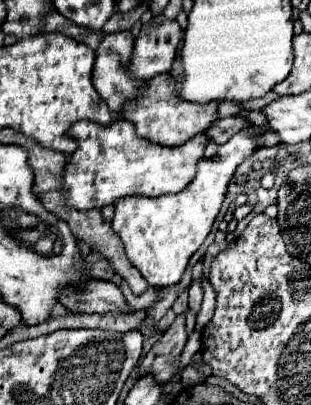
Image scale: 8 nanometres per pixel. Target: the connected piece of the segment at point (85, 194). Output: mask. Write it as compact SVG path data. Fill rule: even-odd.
M115 119L109 127L79 121L71 129L71 137L79 141L79 147L67 161L63 193L67 195L67 205L73 209L101 209L121 197L159 197L183 191L193 181L193 175L197 175L197 163L205 157L203 151L209 143L209 135L199 133L185 145L163 147L137 135L133 123L127 119Z

